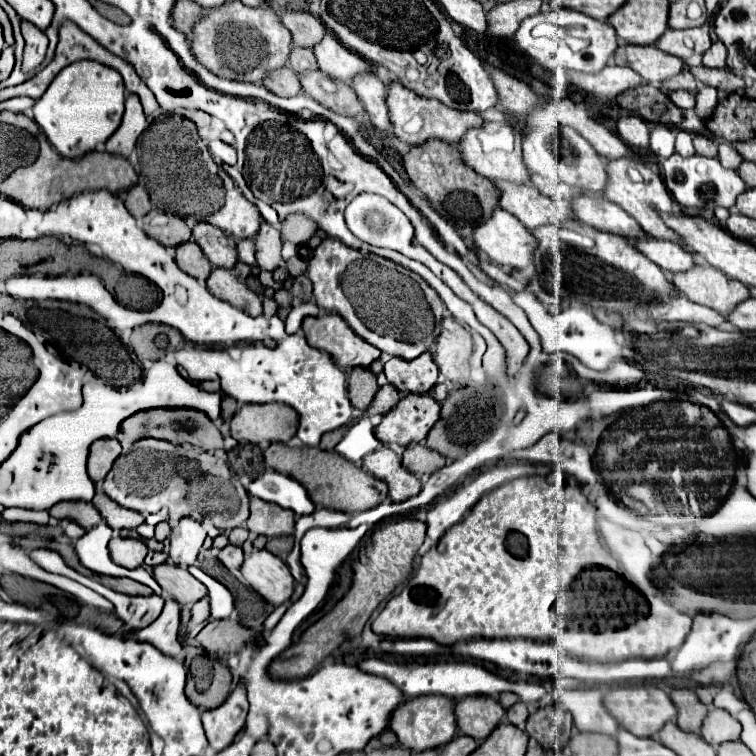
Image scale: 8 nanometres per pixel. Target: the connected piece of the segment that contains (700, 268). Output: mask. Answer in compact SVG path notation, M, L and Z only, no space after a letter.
M697 256L697 266L693 266L693 270L673 274L671 280L689 300L709 306L725 316L741 302L751 298L751 292L745 284L727 278L721 274L721 270L709 266L701 256Z

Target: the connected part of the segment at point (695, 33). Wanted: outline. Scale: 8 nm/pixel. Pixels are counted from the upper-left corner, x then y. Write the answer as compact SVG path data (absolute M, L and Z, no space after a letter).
M691 28L691 30L665 30L665 34L657 40L657 46L673 54L681 60L689 60L693 54L705 54L705 50L711 46L709 32L703 28Z

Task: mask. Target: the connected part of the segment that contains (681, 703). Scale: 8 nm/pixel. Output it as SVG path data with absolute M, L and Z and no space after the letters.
M673 690L671 700L679 710L679 718L677 718L679 728L685 732L699 734L701 722L707 714L707 706L699 702L699 698L693 690Z

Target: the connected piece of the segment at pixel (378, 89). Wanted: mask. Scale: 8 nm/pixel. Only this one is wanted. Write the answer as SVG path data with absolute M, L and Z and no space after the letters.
M361 74L353 80L353 88L361 98L367 114L371 116L375 128L385 132L387 136L393 136L393 122L389 118L387 106L387 84L383 84L375 74Z

